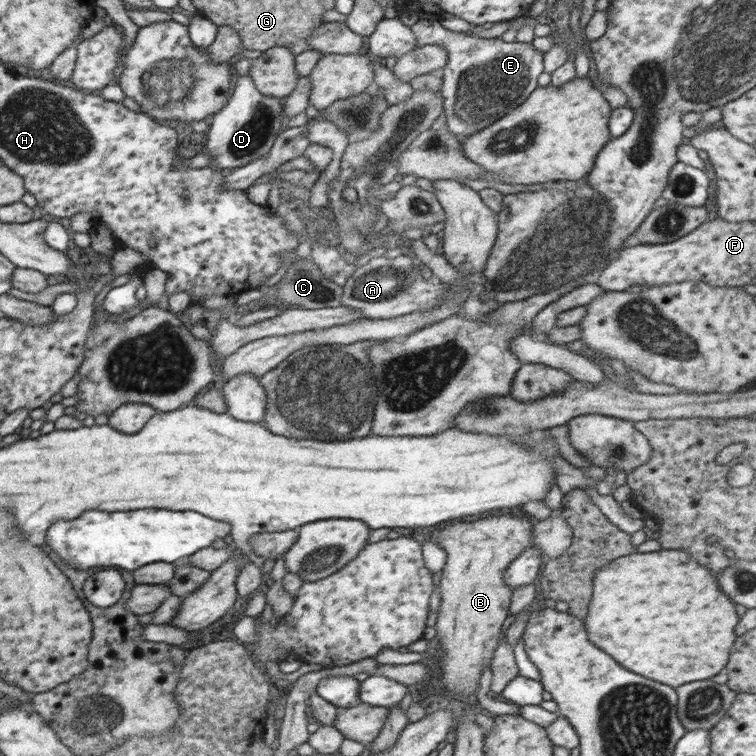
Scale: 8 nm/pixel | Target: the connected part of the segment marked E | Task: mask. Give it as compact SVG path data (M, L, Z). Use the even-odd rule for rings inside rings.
M419 20L411 27L416 44L442 45L448 51L448 62L442 72L443 109L447 117L447 129L458 136L470 136L496 120L504 118L538 86L538 77L543 73L543 53L532 43L503 42L500 38L486 39L446 30L439 20Z

